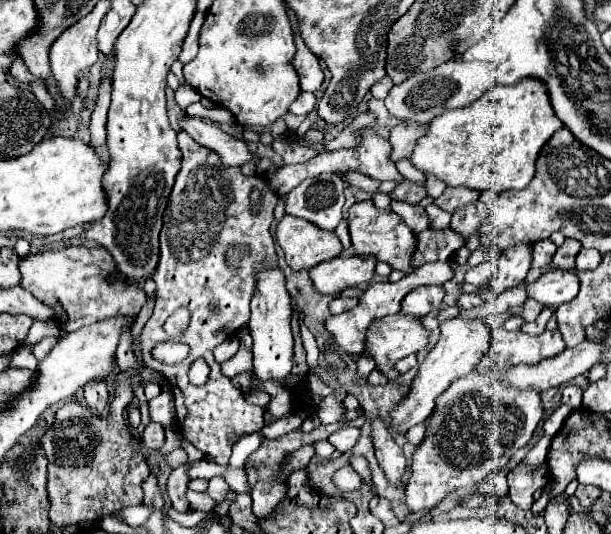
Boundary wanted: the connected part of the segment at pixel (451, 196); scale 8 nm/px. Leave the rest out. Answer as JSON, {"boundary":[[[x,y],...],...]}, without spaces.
{"boundary":[[[446,187],[444,193],[438,199],[434,199],[434,205],[448,213],[454,213],[460,205],[472,203],[478,197],[480,197],[480,193],[476,193],[474,189],[468,189],[468,187]]]}

